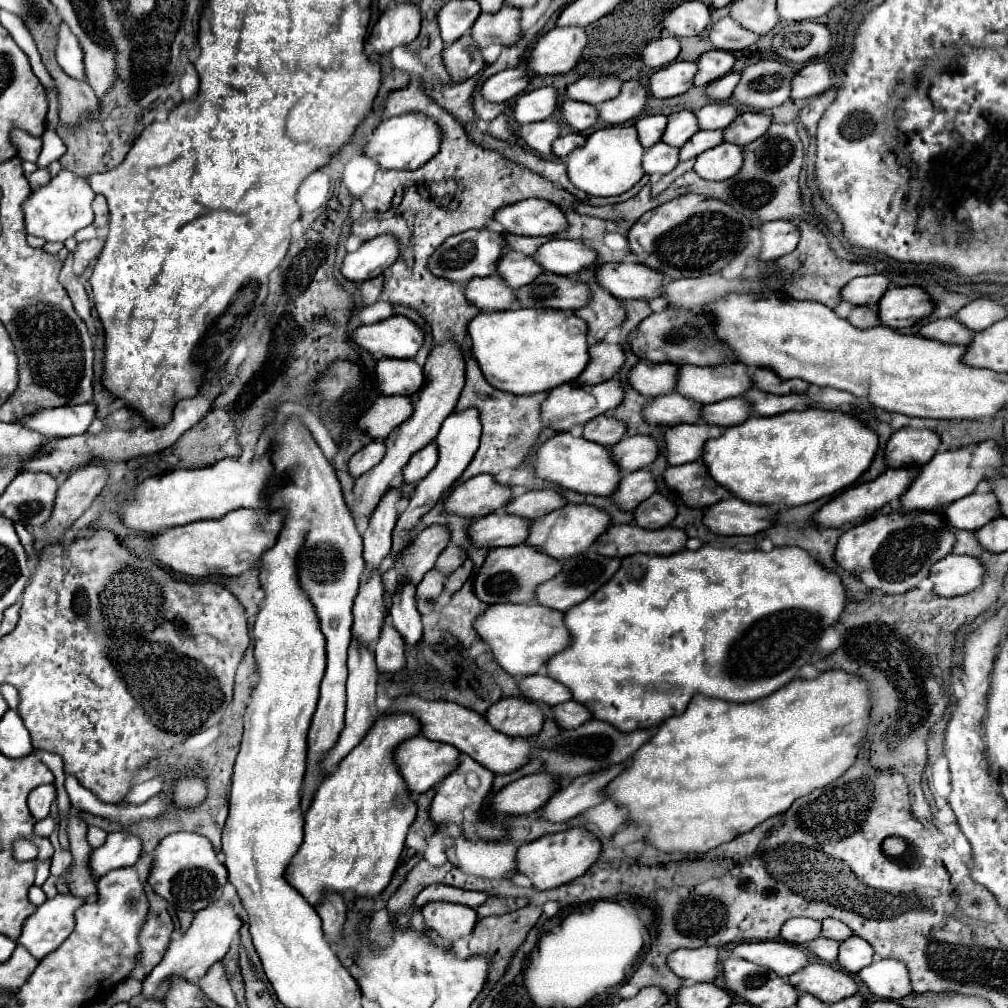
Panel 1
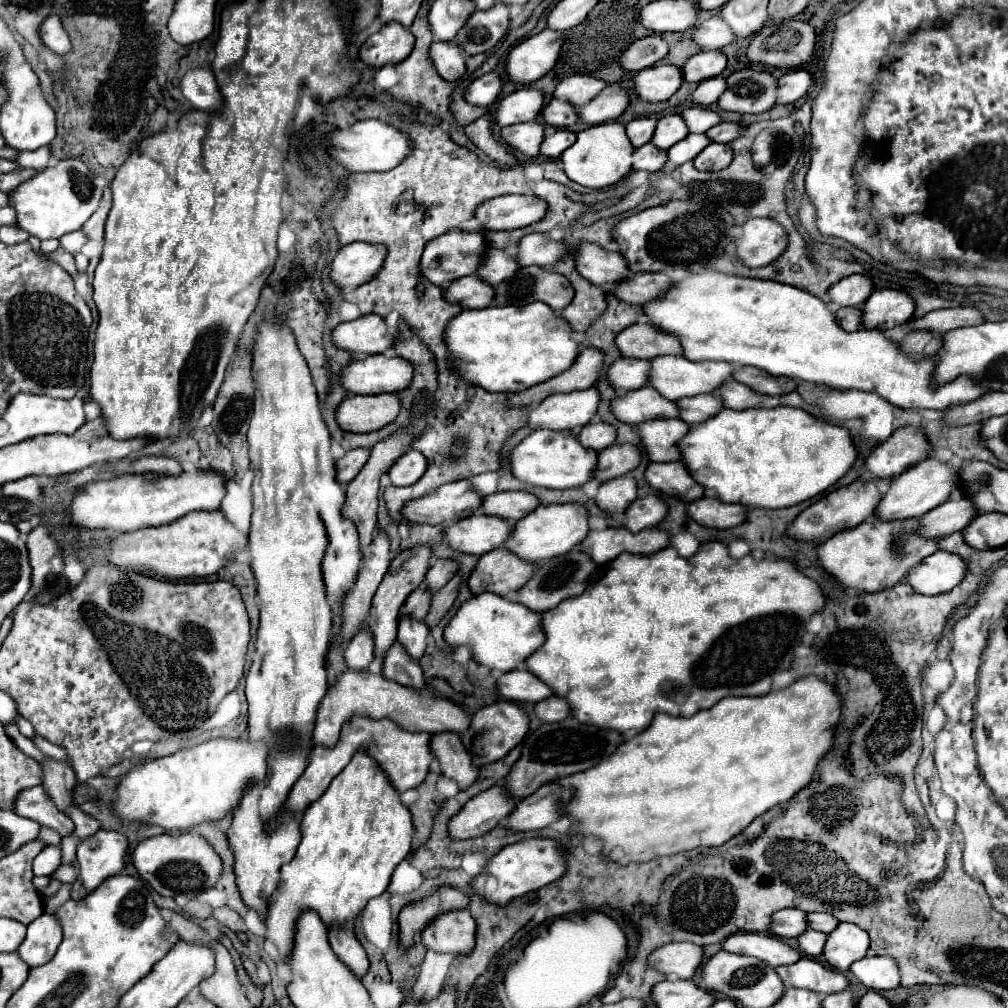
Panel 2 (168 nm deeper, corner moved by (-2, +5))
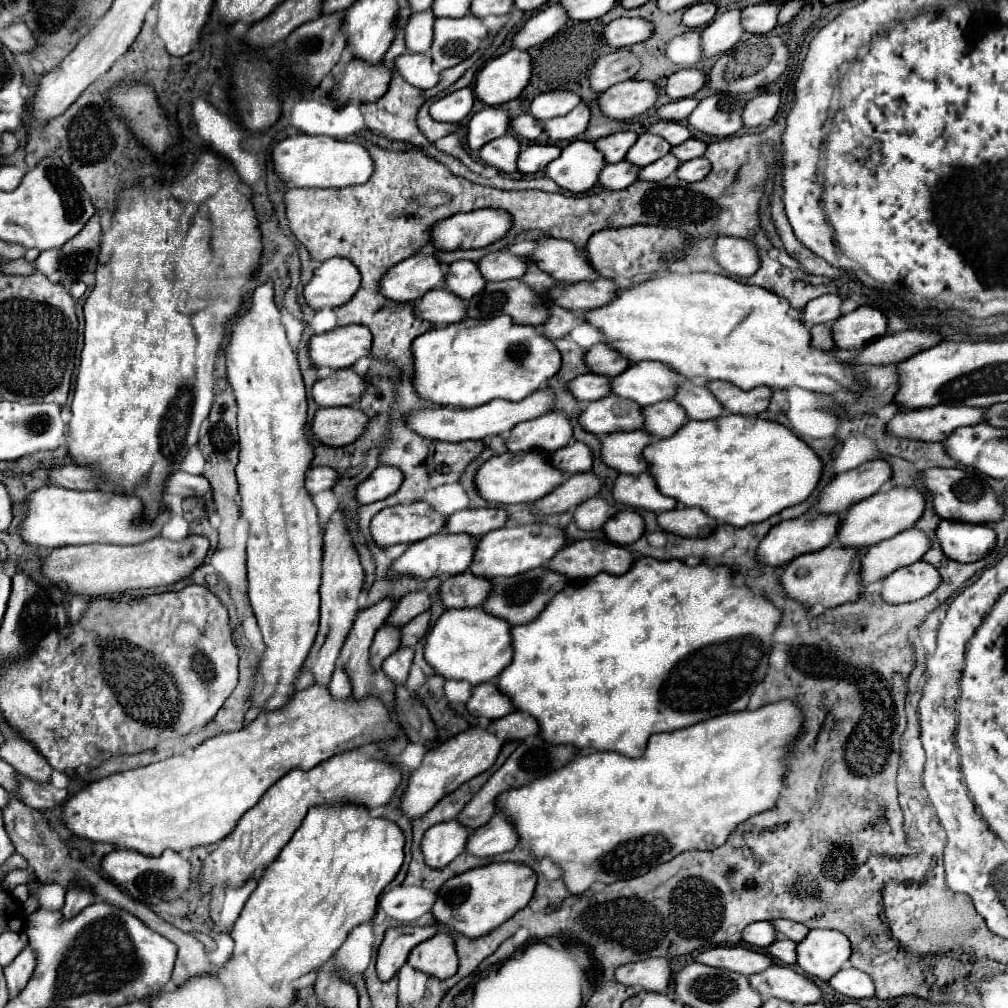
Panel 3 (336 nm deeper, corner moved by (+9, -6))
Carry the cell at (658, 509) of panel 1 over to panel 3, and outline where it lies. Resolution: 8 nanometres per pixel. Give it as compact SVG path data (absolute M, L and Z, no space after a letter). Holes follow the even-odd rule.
M625 509L607 521L603 531L609 541L617 545L631 545L645 533L645 523L637 511Z

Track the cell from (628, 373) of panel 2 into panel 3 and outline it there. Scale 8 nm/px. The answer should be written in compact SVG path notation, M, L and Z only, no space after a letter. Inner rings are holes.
M595 373L579 375L567 387L579 401L599 401L599 399L613 393L611 391L611 377L595 375Z

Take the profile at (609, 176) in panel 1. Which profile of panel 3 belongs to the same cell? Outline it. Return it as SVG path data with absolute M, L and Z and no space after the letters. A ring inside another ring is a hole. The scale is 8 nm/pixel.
M577 139L545 169L547 177L571 193L585 193L599 183L599 171L605 167L603 153L591 141Z

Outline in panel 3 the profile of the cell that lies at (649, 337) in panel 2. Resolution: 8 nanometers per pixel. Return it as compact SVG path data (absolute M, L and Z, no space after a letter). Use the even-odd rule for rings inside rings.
M597 343L587 351L585 363L593 373L615 377L615 375L621 375L627 369L629 359L625 355L621 355L619 351L615 351L611 345Z

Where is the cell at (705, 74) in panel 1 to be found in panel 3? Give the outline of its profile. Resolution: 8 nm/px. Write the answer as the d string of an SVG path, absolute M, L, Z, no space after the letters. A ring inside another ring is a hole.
M681 69L667 79L667 95L677 101L683 97L693 97L707 83L707 75L699 69Z

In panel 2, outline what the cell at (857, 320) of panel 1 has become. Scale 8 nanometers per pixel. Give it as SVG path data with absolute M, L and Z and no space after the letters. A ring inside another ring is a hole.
M840 308L836 312L836 320L840 324L842 330L846 332L856 332L862 324L860 324L860 310L858 308Z

